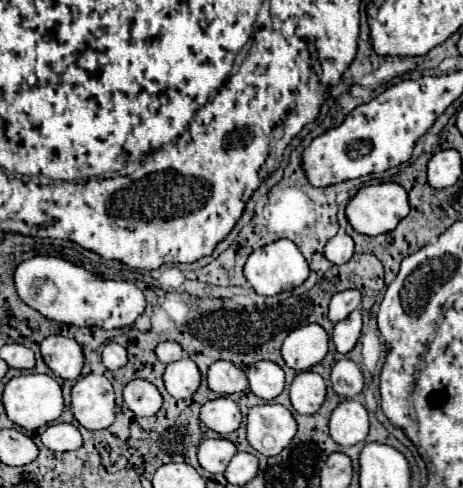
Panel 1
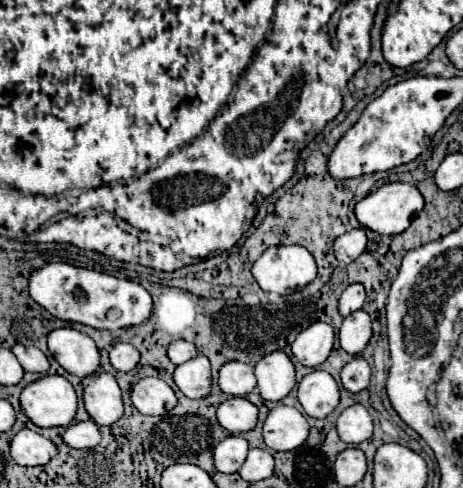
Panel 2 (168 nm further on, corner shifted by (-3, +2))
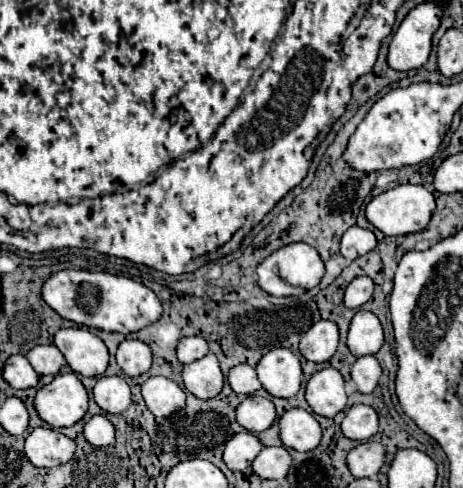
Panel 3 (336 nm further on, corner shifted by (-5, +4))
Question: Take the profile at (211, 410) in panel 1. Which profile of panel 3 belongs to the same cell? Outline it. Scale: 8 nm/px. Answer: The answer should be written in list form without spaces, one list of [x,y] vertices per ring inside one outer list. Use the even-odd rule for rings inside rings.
[[[249,395],[235,409],[235,417],[243,429],[251,433],[259,433],[259,431],[265,431],[275,421],[277,413],[269,399],[259,397],[259,395]]]

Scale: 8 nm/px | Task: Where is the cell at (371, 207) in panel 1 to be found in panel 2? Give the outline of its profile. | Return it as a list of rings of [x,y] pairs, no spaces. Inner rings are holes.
[[[387,183],[383,187],[379,187],[377,191],[369,193],[365,199],[361,199],[355,205],[355,215],[359,219],[359,223],[375,233],[381,235],[397,235],[403,233],[411,221],[423,211],[423,195],[419,193],[419,189],[411,183]]]

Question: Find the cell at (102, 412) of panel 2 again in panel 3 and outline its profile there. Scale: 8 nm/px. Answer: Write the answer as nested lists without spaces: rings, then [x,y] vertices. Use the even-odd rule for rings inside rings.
[[[119,375],[101,377],[93,387],[93,399],[105,413],[123,413],[131,405],[131,389]]]

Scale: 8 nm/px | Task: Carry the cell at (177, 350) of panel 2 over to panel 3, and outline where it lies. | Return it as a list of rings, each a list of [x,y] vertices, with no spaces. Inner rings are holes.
[[[183,337],[177,345],[177,359],[181,363],[197,361],[207,353],[209,353],[209,345],[207,341],[203,341],[203,337]]]

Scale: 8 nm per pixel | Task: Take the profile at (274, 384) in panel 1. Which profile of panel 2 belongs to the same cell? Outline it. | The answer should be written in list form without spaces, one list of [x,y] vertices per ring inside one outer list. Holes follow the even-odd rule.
[[[273,351],[255,365],[257,389],[265,401],[283,401],[295,385],[295,367],[285,351]]]

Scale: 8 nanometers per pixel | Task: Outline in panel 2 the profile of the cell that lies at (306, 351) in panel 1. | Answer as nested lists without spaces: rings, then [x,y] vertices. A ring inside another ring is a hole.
[[[313,323],[297,335],[291,351],[299,363],[305,367],[321,365],[333,349],[333,327],[327,323]]]

